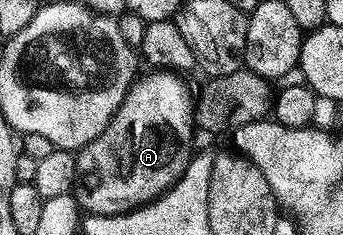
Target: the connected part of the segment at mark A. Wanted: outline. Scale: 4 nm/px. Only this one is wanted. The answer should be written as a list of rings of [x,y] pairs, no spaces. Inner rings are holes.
[[[150,70],[147,71],[147,73],[146,77],[143,75],[141,78],[135,79],[134,83],[130,85],[129,94],[124,98],[124,102],[118,107],[116,114],[108,122],[108,126],[105,130],[92,142],[85,144],[77,153],[78,179],[74,185],[73,193],[83,213],[91,216],[119,216],[125,212],[131,212],[134,208],[142,208],[145,204],[150,204],[153,200],[163,196],[164,193],[169,192],[172,185],[182,177],[187,166],[192,163],[192,156],[190,156],[190,139],[193,138],[194,132],[196,133],[196,125],[194,122],[195,97],[192,95],[192,92],[190,96],[190,88],[182,81],[185,79],[183,79],[178,72],[171,70]]]

